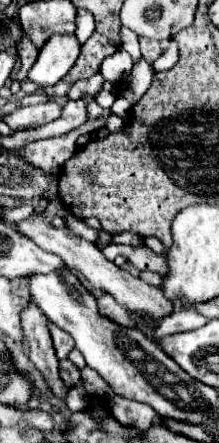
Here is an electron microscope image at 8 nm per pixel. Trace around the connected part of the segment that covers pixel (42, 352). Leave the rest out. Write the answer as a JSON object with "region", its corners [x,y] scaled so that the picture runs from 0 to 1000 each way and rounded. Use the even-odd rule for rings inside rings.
{"region":[[[132,679],[123,698],[96,711],[96,743],[105,743],[105,761],[123,770],[123,783],[132,783],[123,788],[132,810],[196,842],[196,851],[224,865],[224,874],[242,878],[242,887],[269,901],[297,901],[306,874],[269,856],[269,810],[251,801],[215,729],[224,725],[215,725],[215,716],[196,716],[196,702],[160,698],[160,684]]]}

